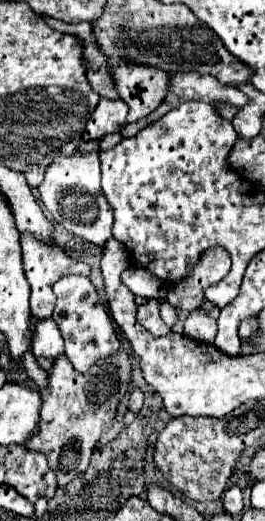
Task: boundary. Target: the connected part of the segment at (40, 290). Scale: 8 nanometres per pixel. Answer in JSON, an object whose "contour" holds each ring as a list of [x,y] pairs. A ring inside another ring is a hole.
{"contour":[[[21,235],[21,247],[23,247],[25,275],[27,275],[27,281],[31,285],[31,315],[39,321],[49,319],[53,309],[55,309],[55,295],[51,291],[53,283],[59,281],[61,277],[67,277],[67,275],[73,275],[73,273],[89,275],[89,267],[85,263],[75,261],[69,255],[65,255],[63,249],[59,249],[55,245],[45,245],[45,243],[37,241],[35,237],[29,237],[29,235]]]}

